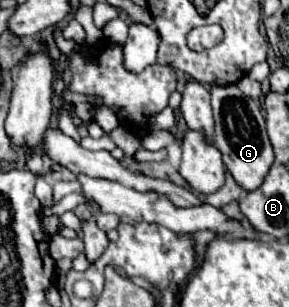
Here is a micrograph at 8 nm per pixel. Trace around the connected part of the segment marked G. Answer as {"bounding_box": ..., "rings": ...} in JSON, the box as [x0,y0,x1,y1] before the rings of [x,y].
{"bounding_box":[211,84,273,190],"rings":[[[235,84],[213,86],[211,104],[215,116],[215,146],[223,154],[223,162],[243,190],[255,190],[261,186],[265,174],[273,164],[273,148],[267,138],[265,118],[261,114],[259,100],[245,96]]]}

